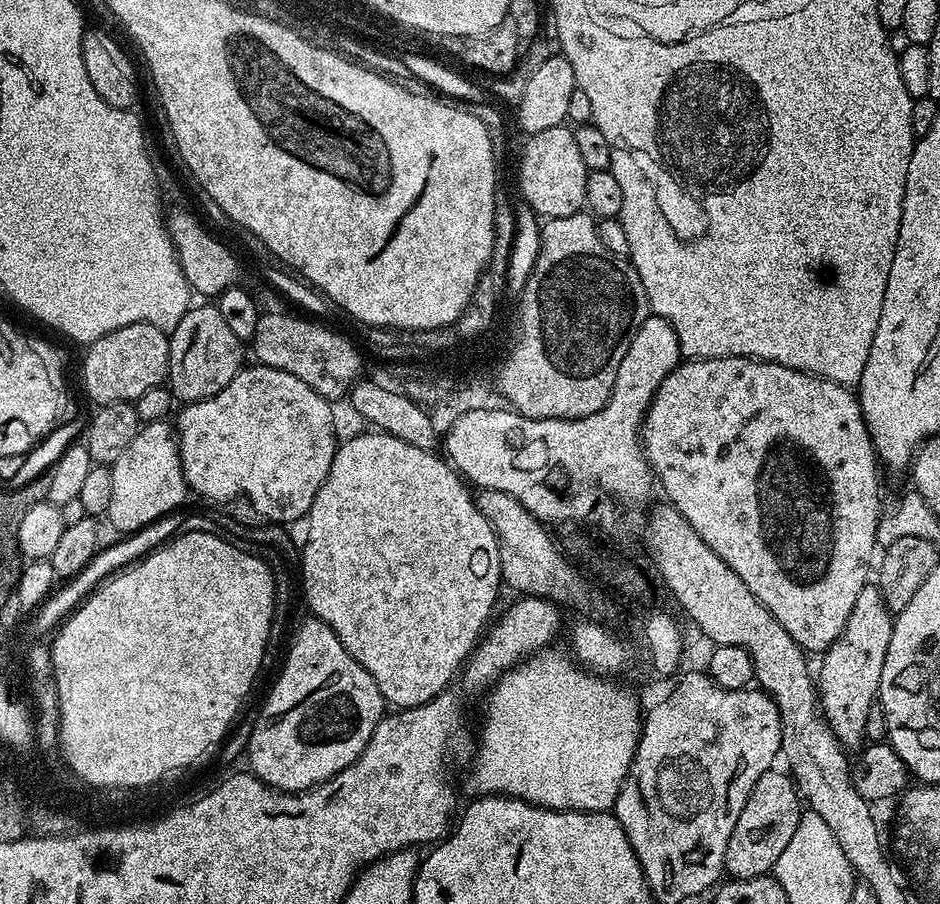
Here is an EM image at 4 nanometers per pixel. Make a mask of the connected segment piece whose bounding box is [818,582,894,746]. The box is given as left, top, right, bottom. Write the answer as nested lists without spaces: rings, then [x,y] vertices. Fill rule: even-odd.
[[[869,582],[862,590],[858,590],[858,599],[854,602],[854,610],[842,634],[828,647],[828,651],[823,653],[820,680],[818,676],[818,707],[841,745],[849,746],[848,744],[856,744],[859,740],[865,739],[866,714],[870,714],[870,706],[878,700],[882,666],[886,662],[886,650],[890,642],[893,619],[893,613],[889,612],[879,587]]]

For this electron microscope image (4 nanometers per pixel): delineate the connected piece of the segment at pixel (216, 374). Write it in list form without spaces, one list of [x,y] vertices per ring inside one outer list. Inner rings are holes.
[[[212,304],[212,306],[196,306],[193,305],[189,307],[187,314],[185,314],[182,318],[181,322],[178,322],[178,326],[173,328],[171,334],[169,335],[169,343],[168,343],[168,389],[169,392],[172,394],[173,399],[178,401],[179,403],[192,403],[194,401],[200,400],[208,400],[210,397],[213,397],[214,394],[218,393],[218,391],[222,390],[227,386],[240,372],[241,368],[244,366],[244,352],[246,356],[246,348],[244,342],[238,338],[235,333],[232,333],[231,327],[227,325],[225,320],[223,320],[222,314],[220,309],[217,305]]]

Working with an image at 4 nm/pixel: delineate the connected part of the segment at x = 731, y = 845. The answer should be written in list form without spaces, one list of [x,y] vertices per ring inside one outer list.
[[[773,770],[762,774],[746,798],[746,806],[742,806],[742,814],[732,831],[724,855],[727,875],[738,880],[769,875],[775,869],[782,850],[786,850],[794,830],[798,830],[801,811],[802,797],[787,771]]]

